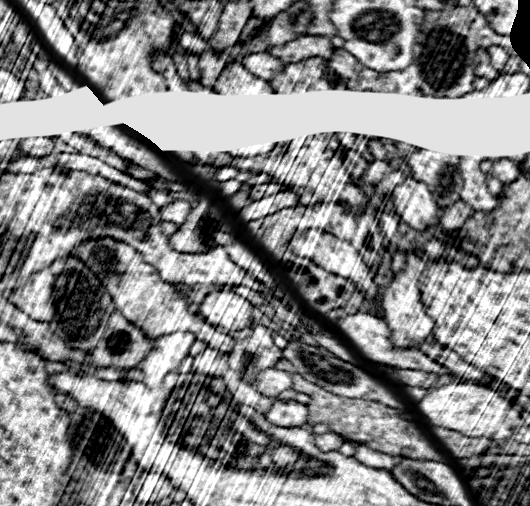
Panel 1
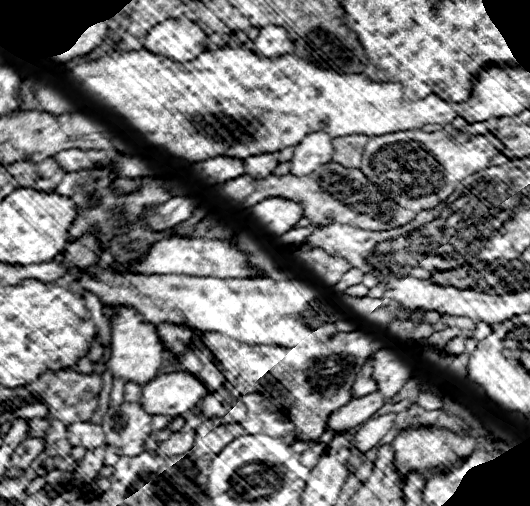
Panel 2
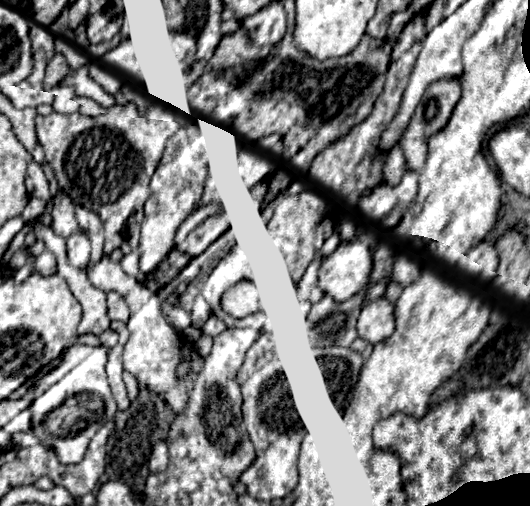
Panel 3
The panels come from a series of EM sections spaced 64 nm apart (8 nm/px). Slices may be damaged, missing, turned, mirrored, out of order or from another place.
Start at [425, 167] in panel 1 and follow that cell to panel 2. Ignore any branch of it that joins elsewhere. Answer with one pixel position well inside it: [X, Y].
[123, 424]

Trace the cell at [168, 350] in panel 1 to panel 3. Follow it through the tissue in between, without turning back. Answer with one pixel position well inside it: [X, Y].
[374, 323]

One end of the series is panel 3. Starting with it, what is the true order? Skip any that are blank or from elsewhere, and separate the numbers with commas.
3, 2, 1

